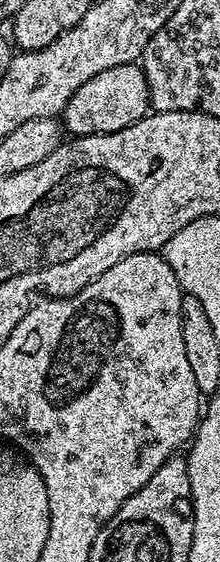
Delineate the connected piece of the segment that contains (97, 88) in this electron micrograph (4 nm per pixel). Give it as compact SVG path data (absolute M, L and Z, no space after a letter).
M134 62L121 64L117 68L105 68L105 72L97 72L97 76L93 76L93 80L85 80L85 84L81 84L81 88L73 94L67 107L63 109L61 125L64 131L71 136L117 132L121 128L129 128L133 124L137 124L137 120L146 118L150 105L151 96L142 65Z

